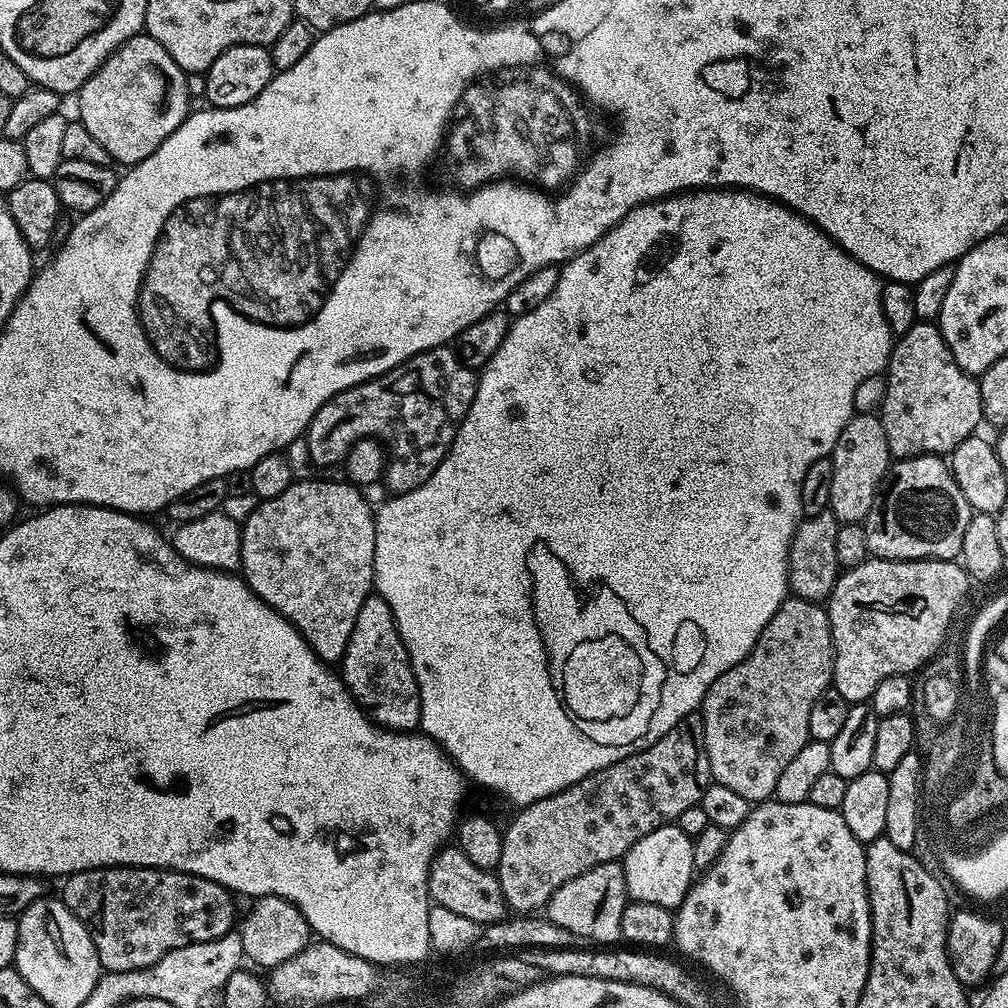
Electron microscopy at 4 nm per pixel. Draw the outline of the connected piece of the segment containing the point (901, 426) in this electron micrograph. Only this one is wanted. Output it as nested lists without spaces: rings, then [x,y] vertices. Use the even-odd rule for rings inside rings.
[[[918,322],[904,336],[899,337],[892,345],[892,357],[886,369],[886,394],[880,405],[879,417],[886,430],[886,442],[893,457],[934,456],[951,454],[984,420],[984,407],[980,397],[980,386],[977,377],[961,370],[958,362],[950,354],[942,338],[939,327],[932,322]]]

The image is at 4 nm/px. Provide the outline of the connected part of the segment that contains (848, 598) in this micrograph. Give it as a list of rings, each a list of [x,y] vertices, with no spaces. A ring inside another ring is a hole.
[[[869,558],[857,568],[841,571],[832,595],[826,601],[832,627],[831,687],[848,700],[849,705],[871,701],[874,690],[885,678],[908,676],[916,672],[936,651],[952,624],[952,615],[960,599],[968,592],[970,577],[963,563],[956,560],[881,560]]]

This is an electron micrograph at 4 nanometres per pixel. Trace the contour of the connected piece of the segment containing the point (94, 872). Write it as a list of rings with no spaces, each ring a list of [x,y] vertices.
[[[91,868],[73,872],[63,884],[64,905],[86,926],[104,972],[149,968],[170,950],[222,938],[233,931],[238,920],[236,904],[232,901],[235,899],[228,889],[213,880],[189,872],[173,872],[170,868]]]

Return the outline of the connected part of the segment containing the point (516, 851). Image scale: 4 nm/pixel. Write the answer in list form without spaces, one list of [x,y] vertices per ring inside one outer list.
[[[695,711],[648,748],[574,782],[566,790],[523,805],[502,832],[498,879],[505,905],[516,914],[539,913],[558,886],[566,886],[570,878],[611,860],[623,861],[634,842],[663,824],[679,821],[685,810],[703,801],[711,783],[704,720]]]

